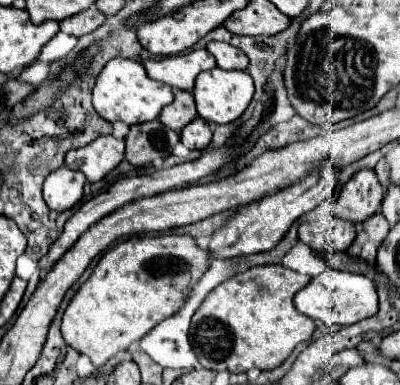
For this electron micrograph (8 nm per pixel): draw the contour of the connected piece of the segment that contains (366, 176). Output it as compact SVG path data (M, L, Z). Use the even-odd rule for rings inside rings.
M365 169L355 173L349 183L343 185L339 199L333 203L333 215L353 225L361 225L379 211L381 199L383 187L379 185L375 171Z

